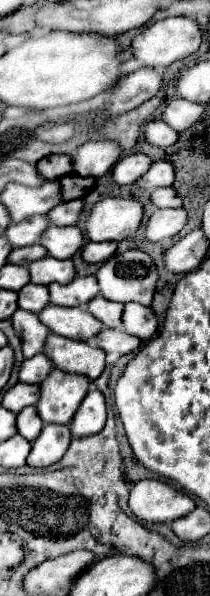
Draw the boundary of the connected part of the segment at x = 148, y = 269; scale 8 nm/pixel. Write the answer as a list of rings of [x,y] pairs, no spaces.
[[[127,250],[123,254],[115,254],[107,262],[103,262],[101,268],[97,270],[97,280],[99,280],[99,286],[101,286],[101,294],[107,300],[121,302],[121,304],[139,302],[143,306],[151,306],[157,278],[159,278],[157,266],[155,266],[153,258],[143,250]]]

